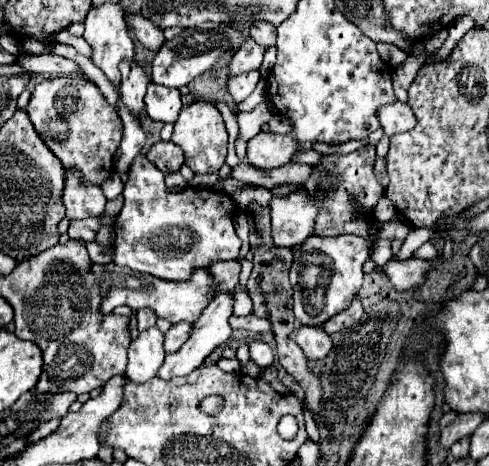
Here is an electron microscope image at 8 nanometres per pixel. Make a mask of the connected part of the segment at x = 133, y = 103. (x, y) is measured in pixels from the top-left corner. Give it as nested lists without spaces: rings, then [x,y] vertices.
[[[136,62],[136,64],[120,64],[120,72],[122,72],[120,100],[124,102],[124,106],[126,106],[136,118],[140,118],[140,112],[144,110],[146,86],[148,86],[150,78],[146,76],[144,68],[142,68],[138,62]]]

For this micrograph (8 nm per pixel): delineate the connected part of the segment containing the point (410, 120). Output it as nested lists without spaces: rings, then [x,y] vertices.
[[[398,102],[398,104],[388,104],[388,106],[380,108],[380,122],[382,122],[386,136],[394,136],[394,134],[412,130],[416,126],[418,118],[408,104]]]

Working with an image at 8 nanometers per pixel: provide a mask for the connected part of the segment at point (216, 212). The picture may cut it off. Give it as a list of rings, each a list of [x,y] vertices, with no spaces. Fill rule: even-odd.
[[[144,154],[136,156],[124,186],[124,208],[114,222],[114,262],[138,272],[152,274],[162,280],[186,280],[194,268],[208,268],[220,260],[236,260],[240,252],[240,238],[234,230],[234,200],[216,188],[188,186],[180,192],[170,192],[164,184],[164,172],[160,172]]]

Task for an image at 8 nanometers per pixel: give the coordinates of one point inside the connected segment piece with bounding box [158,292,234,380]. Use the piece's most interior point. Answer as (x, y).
(210, 330)

